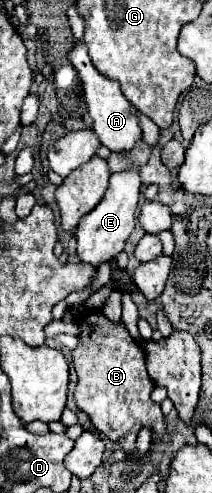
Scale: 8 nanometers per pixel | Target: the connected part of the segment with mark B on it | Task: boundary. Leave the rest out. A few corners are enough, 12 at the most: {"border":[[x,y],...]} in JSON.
{"border":[[101,312],[81,322],[77,408],[127,452],[165,432],[145,352]]}

